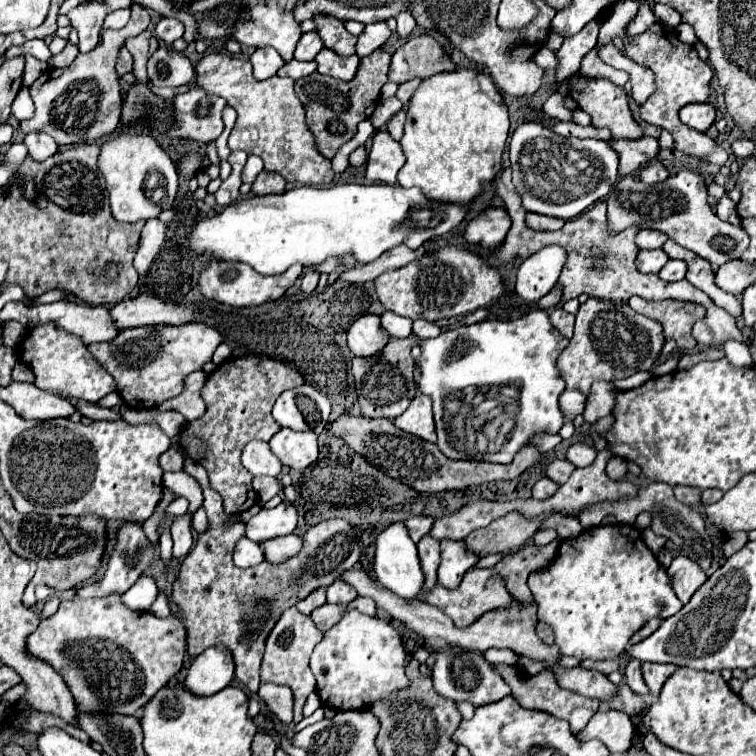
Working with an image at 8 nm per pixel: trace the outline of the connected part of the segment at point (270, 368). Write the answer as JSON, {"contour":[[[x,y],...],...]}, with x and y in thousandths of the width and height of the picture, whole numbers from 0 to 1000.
{"contour":[[[331,468],[304,474],[275,495],[265,516],[265,524],[272,532],[272,545],[267,553],[249,558],[241,571],[262,577],[267,585],[272,585],[272,598],[265,614],[275,624],[278,643],[296,659],[296,675],[302,680],[325,677],[341,664],[341,656],[333,648],[333,630],[325,624],[325,619],[320,619],[317,601],[331,582],[357,582],[370,569],[370,561],[360,553],[357,542],[376,516],[386,516],[399,508],[399,495],[381,481]]]}

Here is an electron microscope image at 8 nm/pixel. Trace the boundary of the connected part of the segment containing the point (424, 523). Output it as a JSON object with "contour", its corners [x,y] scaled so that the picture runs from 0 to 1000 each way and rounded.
{"contour":[[[548,683],[542,688],[537,688],[537,696],[540,696],[540,704],[542,704],[542,712],[548,717],[553,717],[558,709],[563,709],[571,698],[574,688],[569,683]]]}

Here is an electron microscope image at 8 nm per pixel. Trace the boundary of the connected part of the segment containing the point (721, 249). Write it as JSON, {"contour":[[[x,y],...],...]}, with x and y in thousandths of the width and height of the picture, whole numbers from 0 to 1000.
{"contour":[[[899,225],[897,230],[881,235],[878,241],[854,246],[839,233],[825,233],[815,246],[810,249],[804,267],[804,304],[807,310],[823,307],[833,299],[847,302],[862,302],[884,310],[892,320],[899,325],[921,333],[926,341],[937,344],[942,354],[950,354],[966,344],[974,344],[981,339],[981,333],[989,328],[989,310],[968,299],[963,294],[955,294],[937,272],[934,267],[934,238],[931,233],[915,228],[915,225]]]}

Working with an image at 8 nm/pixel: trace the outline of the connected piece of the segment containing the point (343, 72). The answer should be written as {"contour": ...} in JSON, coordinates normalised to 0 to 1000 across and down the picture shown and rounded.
{"contour":[[[426,63],[423,71],[418,74],[418,85],[421,85],[421,95],[447,103],[447,106],[466,106],[471,98],[471,85],[474,85],[474,74],[460,74],[460,77],[450,77],[444,69]]]}

